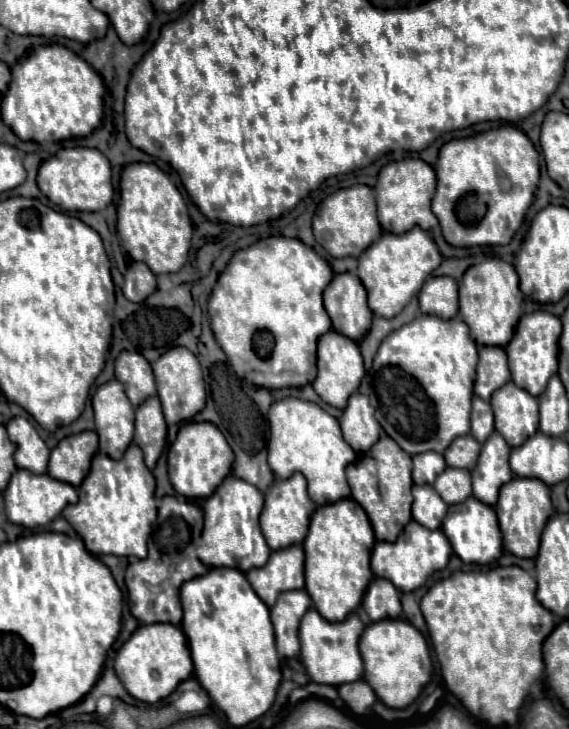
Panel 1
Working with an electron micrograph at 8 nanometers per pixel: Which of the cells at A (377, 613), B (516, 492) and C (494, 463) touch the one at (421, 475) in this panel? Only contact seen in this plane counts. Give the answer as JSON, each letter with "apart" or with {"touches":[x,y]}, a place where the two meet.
{"A":"apart","B":"apart","C":"apart"}

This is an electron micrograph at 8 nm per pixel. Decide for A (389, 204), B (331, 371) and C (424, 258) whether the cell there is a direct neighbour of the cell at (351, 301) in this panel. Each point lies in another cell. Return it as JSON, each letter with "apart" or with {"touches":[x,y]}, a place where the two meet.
{"A":"apart","B":{"touches":[345,336]},"C":{"touches":[366,293]}}

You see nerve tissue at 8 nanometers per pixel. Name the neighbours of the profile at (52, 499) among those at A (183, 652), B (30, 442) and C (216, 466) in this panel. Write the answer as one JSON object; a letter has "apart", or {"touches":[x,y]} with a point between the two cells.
{"A":"apart","B":{"touches":[31,471]},"C":"apart"}

